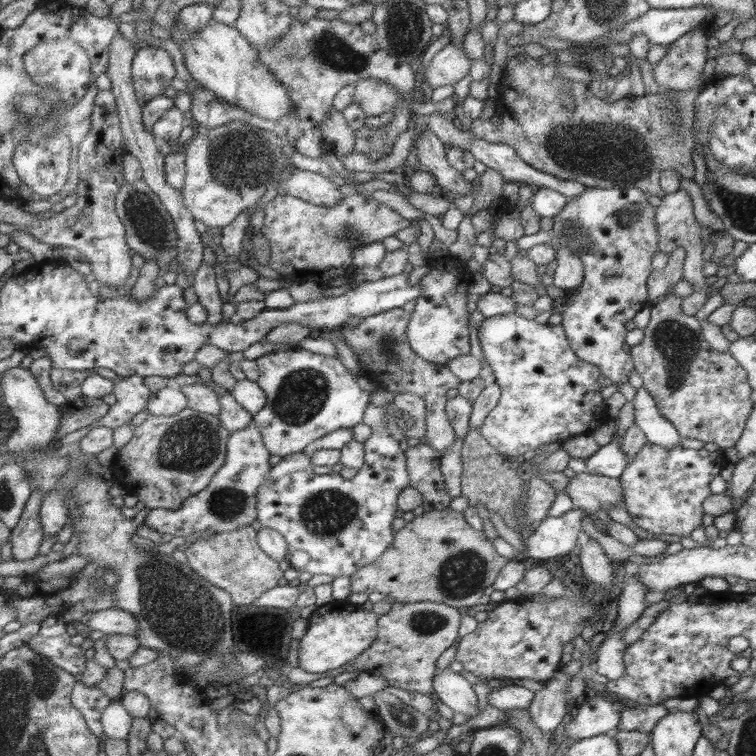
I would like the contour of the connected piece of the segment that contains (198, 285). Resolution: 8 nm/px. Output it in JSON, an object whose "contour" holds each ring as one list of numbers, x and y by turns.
{"contour":[[201,262,192,276,192,285,190,286,193,288,199,304,202,304,202,307,207,310,206,322,210,325,223,321,220,315,222,301,217,293,217,287,215,287,213,268,213,265,209,266,209,264]]}

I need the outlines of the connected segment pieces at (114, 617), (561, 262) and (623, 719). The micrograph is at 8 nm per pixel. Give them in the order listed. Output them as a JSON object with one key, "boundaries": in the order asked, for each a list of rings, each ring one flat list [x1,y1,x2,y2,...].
{"boundaries":[[[117,608,107,610,94,610,87,613,87,620,83,622,91,631,98,630,103,635,121,634,135,637,137,635,137,618,129,612,121,612]],[[564,244,557,247,557,266,552,277,552,284,564,292,578,288,583,280,583,264,571,253,567,253]],[[660,704,653,706,636,706,618,710,618,721,614,731,639,731,649,733,654,724,667,714,669,710]]]}

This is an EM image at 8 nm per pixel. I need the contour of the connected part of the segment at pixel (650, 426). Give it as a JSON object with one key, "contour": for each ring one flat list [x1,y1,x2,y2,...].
{"contour":[[642,386,636,388,634,396,632,400,634,408,633,422,643,432,647,442,667,448,680,446,680,436,677,429,660,415,647,389]]}

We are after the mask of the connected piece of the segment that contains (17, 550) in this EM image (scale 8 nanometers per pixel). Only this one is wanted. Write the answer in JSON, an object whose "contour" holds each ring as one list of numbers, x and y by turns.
{"contour":[[33,489,23,505,19,520,11,529,12,559,27,560,37,556,39,542,44,537,39,520,39,509,42,496,37,489]]}

